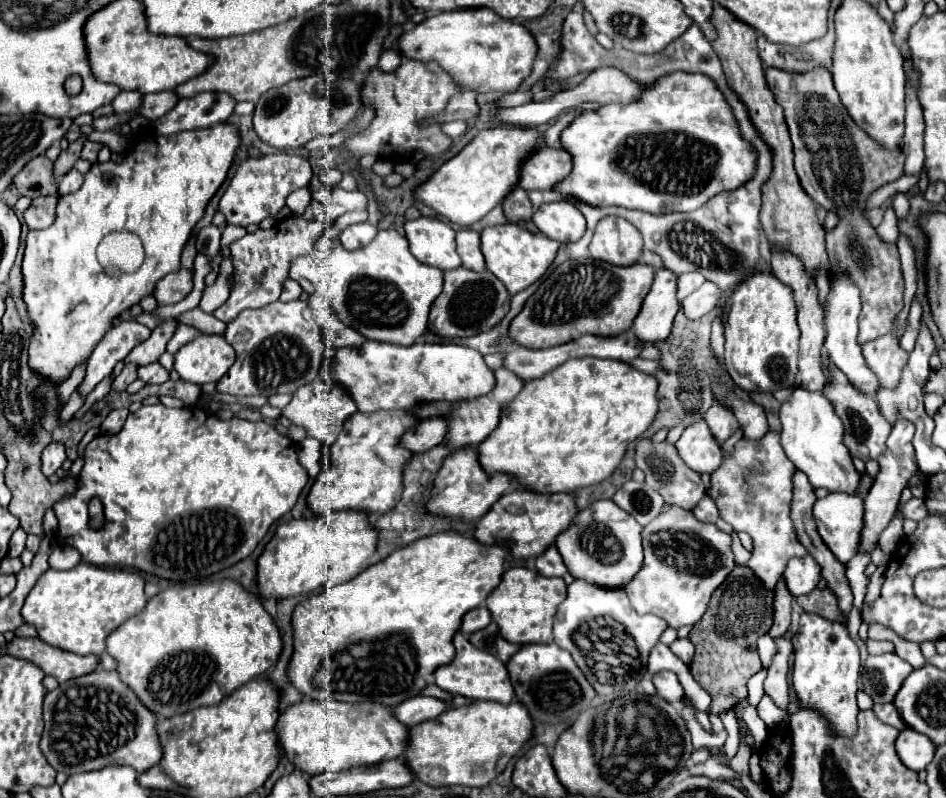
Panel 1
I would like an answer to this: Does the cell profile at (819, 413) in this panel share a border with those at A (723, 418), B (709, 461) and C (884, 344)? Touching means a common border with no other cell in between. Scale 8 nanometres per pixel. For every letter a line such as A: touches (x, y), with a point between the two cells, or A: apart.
A: apart
B: apart
C: apart

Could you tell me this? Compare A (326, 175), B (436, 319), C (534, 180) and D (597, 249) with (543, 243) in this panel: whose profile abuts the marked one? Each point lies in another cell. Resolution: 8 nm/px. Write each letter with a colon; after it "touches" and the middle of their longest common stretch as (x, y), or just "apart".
A: apart
B: touches (499, 280)
C: apart
D: apart

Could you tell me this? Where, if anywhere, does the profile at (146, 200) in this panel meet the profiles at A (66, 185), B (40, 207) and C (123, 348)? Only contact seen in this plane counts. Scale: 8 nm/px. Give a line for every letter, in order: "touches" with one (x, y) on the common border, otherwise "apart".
A: touches (74, 191)
B: touches (53, 218)
C: touches (99, 342)

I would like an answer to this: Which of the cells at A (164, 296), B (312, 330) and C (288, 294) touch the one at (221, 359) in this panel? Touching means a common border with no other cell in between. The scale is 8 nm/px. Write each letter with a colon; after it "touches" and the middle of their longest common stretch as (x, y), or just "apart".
A: apart
B: touches (235, 356)
C: apart

